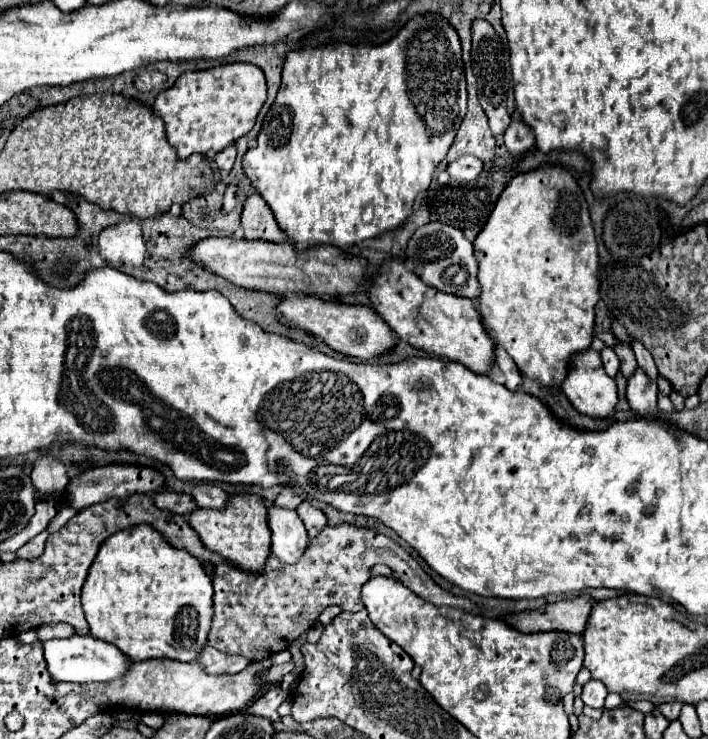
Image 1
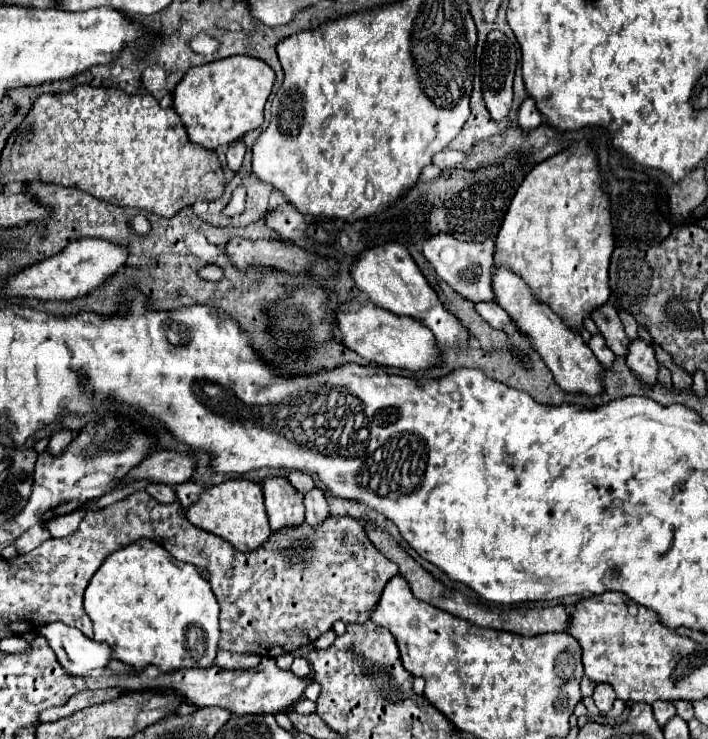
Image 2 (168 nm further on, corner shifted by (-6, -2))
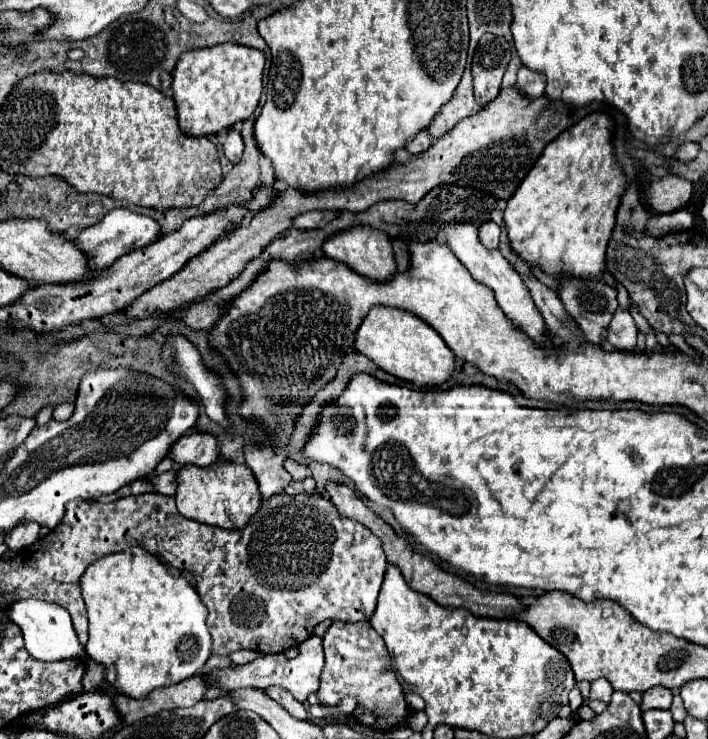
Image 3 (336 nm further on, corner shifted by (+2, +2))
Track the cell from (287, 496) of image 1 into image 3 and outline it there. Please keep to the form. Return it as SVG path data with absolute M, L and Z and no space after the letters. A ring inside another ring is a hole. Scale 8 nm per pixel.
M290 458L284 462L284 468L290 472L290 476L292 476L294 480L302 480L302 478L308 478L308 476L310 476L310 468L308 468L308 466L298 464L298 462L290 460Z

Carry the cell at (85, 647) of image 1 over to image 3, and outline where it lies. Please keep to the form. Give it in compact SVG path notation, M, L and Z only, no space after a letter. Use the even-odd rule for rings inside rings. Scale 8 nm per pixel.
M26 598L26 600L16 600L8 612L10 612L10 620L14 624L18 624L22 634L24 634L26 650L36 660L56 662L56 660L84 656L84 648L78 642L78 636L76 636L74 626L72 626L72 618L70 618L68 610L64 610L62 606L56 606L56 604L38 600L38 598Z

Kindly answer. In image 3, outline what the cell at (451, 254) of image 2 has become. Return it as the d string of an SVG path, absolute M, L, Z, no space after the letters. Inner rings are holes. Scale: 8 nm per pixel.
M492 220L484 222L480 226L480 242L486 248L498 248L498 242L500 242L500 226L494 224Z

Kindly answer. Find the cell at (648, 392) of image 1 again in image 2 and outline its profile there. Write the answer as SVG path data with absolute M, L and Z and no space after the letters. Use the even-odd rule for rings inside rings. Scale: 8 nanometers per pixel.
M642 338L630 342L626 364L632 370L632 374L640 380L640 384L644 386L658 384L658 360L654 356L654 350Z

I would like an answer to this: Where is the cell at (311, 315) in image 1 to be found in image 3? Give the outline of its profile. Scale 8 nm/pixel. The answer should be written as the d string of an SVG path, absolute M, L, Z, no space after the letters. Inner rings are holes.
M376 306L368 312L356 334L356 350L384 372L416 386L440 386L450 380L456 366L454 352L432 326L406 310L386 306Z

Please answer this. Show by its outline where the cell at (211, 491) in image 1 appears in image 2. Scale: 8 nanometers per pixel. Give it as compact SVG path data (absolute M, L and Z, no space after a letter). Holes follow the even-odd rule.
M186 482L186 484L176 486L176 496L178 496L180 504L186 506L186 508L192 506L192 504L196 504L202 492L204 492L204 488L200 484L194 484L194 482Z

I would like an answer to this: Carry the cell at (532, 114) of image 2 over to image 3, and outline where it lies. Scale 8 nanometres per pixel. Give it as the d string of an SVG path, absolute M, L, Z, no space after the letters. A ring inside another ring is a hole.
M522 66L518 70L518 82L516 86L528 96L538 98L544 94L544 74L536 74L534 70L528 70L528 66Z

